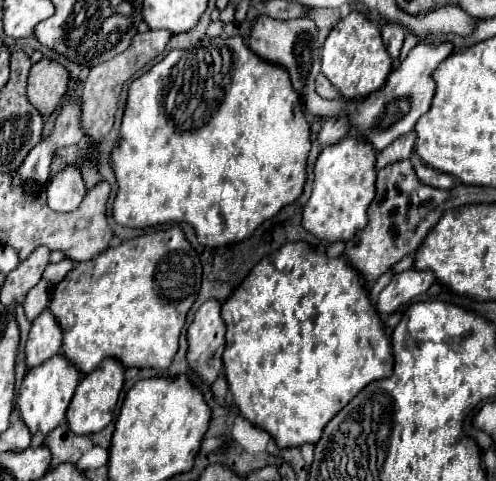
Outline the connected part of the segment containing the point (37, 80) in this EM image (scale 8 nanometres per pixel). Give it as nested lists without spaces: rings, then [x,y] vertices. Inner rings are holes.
[[[42,58],[28,74],[28,100],[44,118],[48,118],[58,108],[58,102],[62,102],[68,82],[70,72],[64,66]]]

